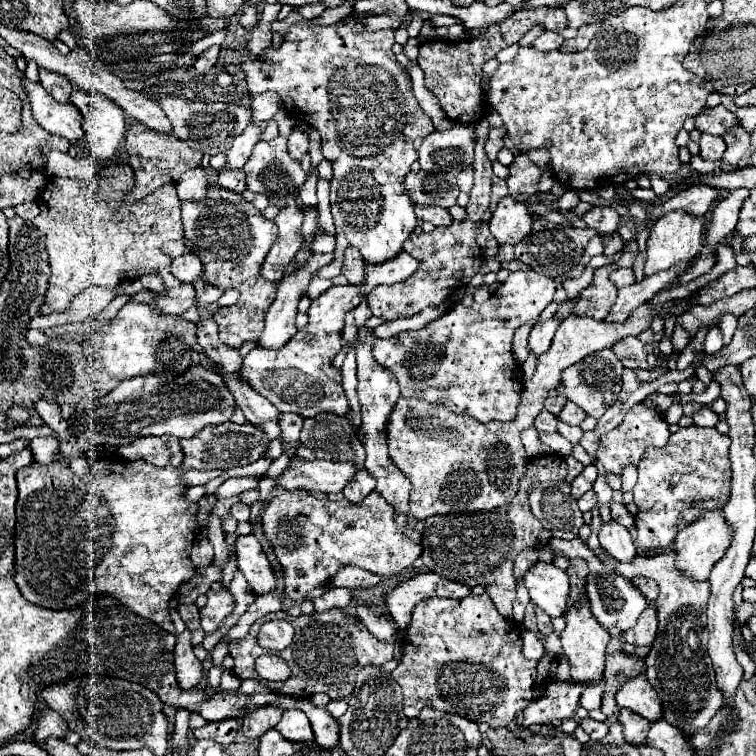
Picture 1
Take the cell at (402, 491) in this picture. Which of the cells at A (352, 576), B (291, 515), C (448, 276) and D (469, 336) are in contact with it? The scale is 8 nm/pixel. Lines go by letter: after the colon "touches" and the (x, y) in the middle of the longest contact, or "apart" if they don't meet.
A: apart
B: touches (385, 499)
C: touches (368, 304)
D: touches (385, 367)

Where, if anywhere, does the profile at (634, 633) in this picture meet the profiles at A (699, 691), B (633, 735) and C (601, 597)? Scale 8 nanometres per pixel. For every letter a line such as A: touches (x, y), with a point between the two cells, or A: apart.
A: touches (657, 622)
B: apart
C: touches (637, 619)

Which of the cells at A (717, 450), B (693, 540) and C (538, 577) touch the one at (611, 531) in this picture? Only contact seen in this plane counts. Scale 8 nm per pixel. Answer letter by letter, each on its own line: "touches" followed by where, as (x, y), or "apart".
A: touches (634, 539)
B: apart
C: apart

